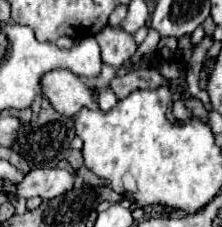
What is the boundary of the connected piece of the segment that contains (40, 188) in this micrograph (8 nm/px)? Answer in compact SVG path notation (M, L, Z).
M41 168L31 170L19 184L17 184L17 196L21 198L33 198L41 196L43 200L51 200L62 196L73 188L73 174L65 168Z

